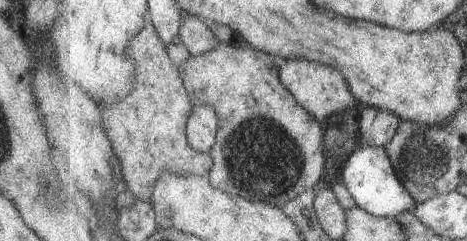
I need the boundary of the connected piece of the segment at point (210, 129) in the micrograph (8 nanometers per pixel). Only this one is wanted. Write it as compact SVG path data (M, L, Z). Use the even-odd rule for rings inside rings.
M212 105L194 106L186 130L188 142L198 152L209 152L216 142L219 116Z

